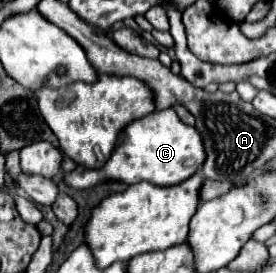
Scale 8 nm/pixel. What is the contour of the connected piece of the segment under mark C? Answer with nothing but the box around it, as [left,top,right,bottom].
[64,109,206,189]

